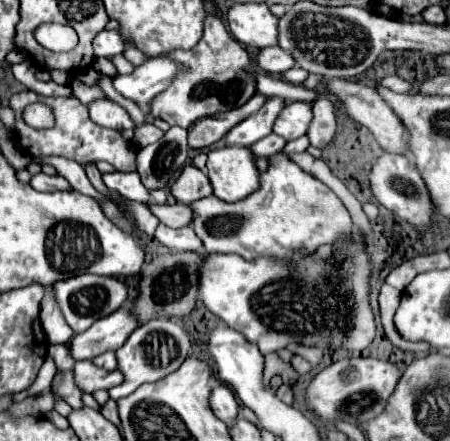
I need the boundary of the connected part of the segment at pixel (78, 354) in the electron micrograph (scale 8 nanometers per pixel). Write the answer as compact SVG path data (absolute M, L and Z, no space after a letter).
M117 309L117 313L97 321L85 333L77 333L69 343L69 353L75 361L91 361L105 351L117 351L137 325L129 309Z

